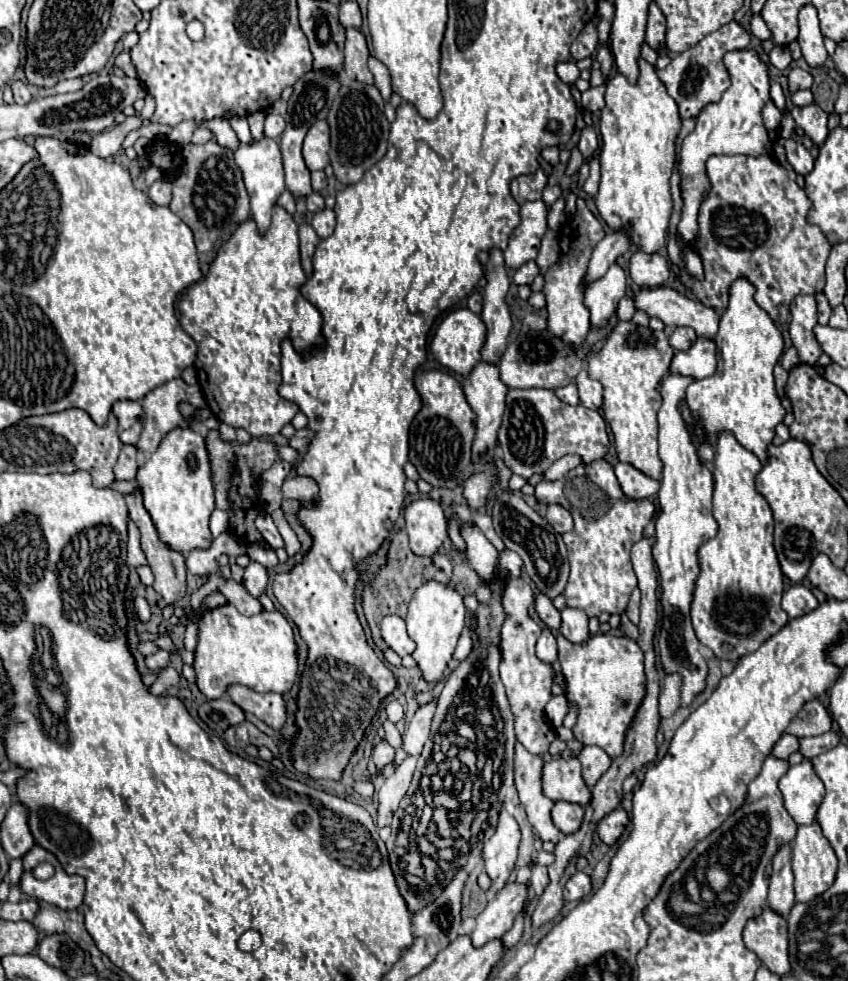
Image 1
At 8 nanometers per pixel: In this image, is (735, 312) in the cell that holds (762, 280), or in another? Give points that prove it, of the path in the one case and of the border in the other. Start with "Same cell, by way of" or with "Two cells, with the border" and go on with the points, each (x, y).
Two cells, with the border (723, 310), (726, 308), (727, 291), (730, 283), (733, 283), (734, 279), (745, 277), (756, 288), (755, 300), (757, 304), (769, 314), (777, 325)

